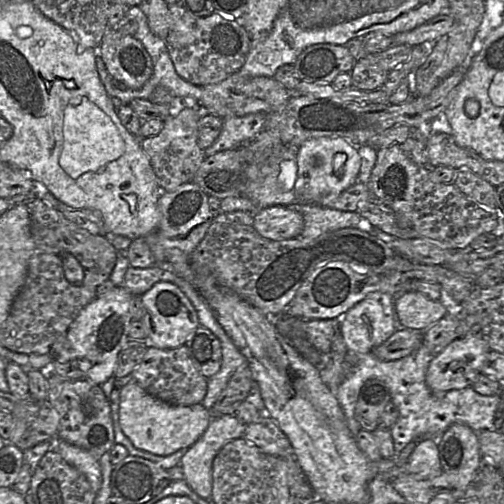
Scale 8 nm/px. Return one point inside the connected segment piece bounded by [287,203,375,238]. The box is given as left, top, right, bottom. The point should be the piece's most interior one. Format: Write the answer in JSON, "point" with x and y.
{"point":[318,219]}

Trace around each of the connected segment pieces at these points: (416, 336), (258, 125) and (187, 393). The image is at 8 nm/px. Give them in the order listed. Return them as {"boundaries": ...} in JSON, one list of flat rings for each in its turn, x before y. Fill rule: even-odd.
{"boundaries":[[[398,329,373,354,382,361,398,360,410,355,423,344,423,331]],[[252,113,241,117,225,117,221,132,214,143,206,148,206,157,217,152,234,149,243,143,249,143,263,129,266,114]],[[185,344,172,349,149,347,142,361,133,369,130,379,150,395,177,406,201,403,207,392,207,378,195,366]]]}

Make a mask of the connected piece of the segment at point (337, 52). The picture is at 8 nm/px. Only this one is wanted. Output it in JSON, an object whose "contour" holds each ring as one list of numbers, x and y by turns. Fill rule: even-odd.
{"contour":[[313,44,305,48,294,63,300,81,331,84,342,72,351,72,355,59,345,45]]}

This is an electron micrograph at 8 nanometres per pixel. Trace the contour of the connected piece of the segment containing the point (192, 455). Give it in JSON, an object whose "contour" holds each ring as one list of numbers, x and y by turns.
{"contour":[[232,416,215,417,181,458,184,481,199,497,211,499,213,459,228,442,243,438,244,430,245,425]]}

